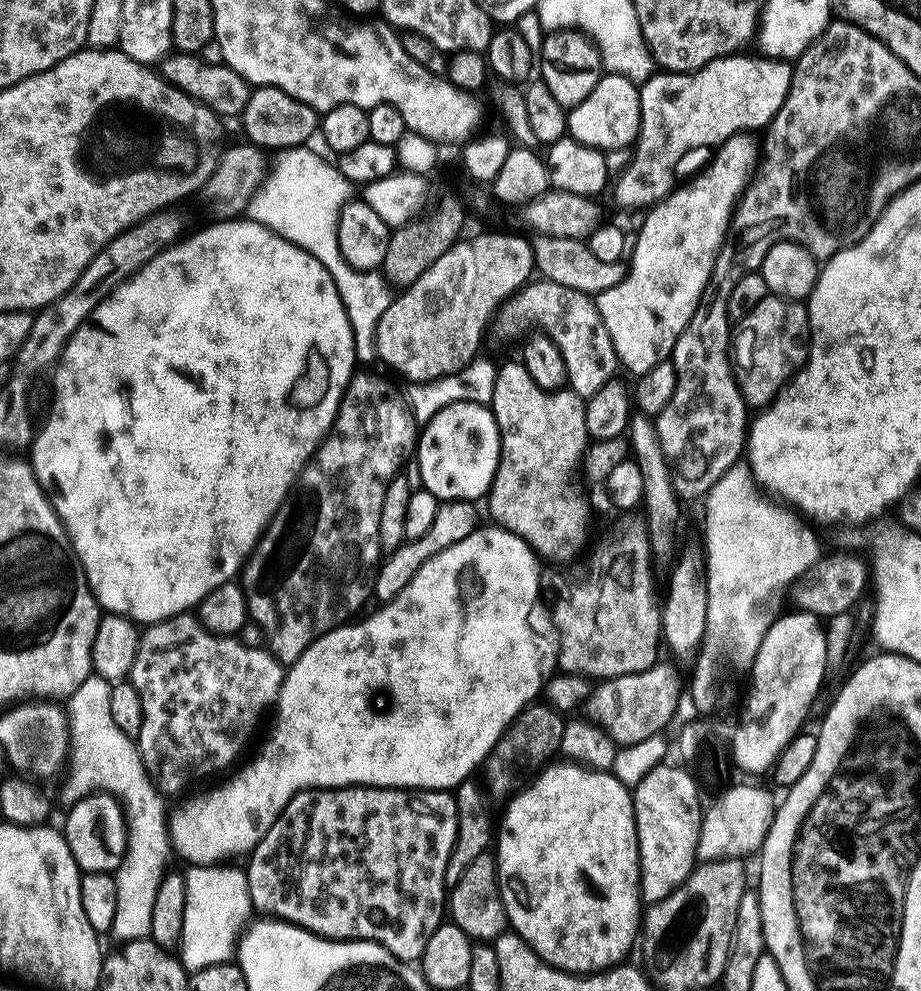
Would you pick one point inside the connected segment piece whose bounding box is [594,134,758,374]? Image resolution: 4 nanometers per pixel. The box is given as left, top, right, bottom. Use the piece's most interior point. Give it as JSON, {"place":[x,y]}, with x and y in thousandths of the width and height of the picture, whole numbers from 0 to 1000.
{"place":[730,266]}

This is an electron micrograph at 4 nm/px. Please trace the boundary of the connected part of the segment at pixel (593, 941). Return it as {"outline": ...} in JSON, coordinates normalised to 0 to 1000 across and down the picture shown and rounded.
{"outline":[[[605,769],[596,770],[594,774],[592,774],[590,778],[577,788],[577,790],[566,795],[559,803],[550,808],[549,814],[552,814],[552,816],[547,819],[547,828],[544,829],[543,834],[541,831],[541,843],[536,848],[539,881],[541,882],[541,890],[543,891],[543,901],[545,902],[545,910],[547,911],[549,922],[552,923],[552,931],[555,939],[559,940],[561,945],[566,945],[567,948],[571,950],[592,971],[599,974],[600,977],[608,978],[610,981],[620,981],[622,983],[651,983],[666,975],[672,974],[674,970],[676,970],[673,968],[685,959],[686,952],[688,952],[689,949],[692,952],[693,937],[697,932],[697,909],[695,907],[695,859],[693,858],[693,846],[691,845],[691,822],[686,816],[686,799],[679,791],[671,789],[671,785],[664,782],[663,779],[644,779],[642,775],[635,775],[620,769],[604,770]]]}

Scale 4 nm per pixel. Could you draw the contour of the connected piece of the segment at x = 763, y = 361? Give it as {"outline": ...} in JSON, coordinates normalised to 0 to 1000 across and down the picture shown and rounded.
{"outline":[[[836,297],[823,305],[798,328],[793,343],[793,359],[808,407],[821,414],[838,408],[877,363],[878,346],[877,312],[870,304]]]}

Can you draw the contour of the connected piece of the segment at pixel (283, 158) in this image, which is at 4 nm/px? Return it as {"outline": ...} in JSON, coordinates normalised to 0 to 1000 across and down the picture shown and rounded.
{"outline":[[[334,147],[307,150],[301,156],[304,158],[296,163],[295,171],[293,165],[281,189],[268,203],[267,214],[273,221],[279,222],[306,240],[316,242],[345,260],[350,268],[354,268],[358,281],[363,281],[363,289],[367,289],[371,309],[382,330],[388,364],[407,364],[408,330],[428,301],[412,273],[390,274],[376,264],[376,260],[371,260],[365,233],[369,214],[380,201],[380,187],[364,164],[355,165],[345,154],[337,150]]]}

